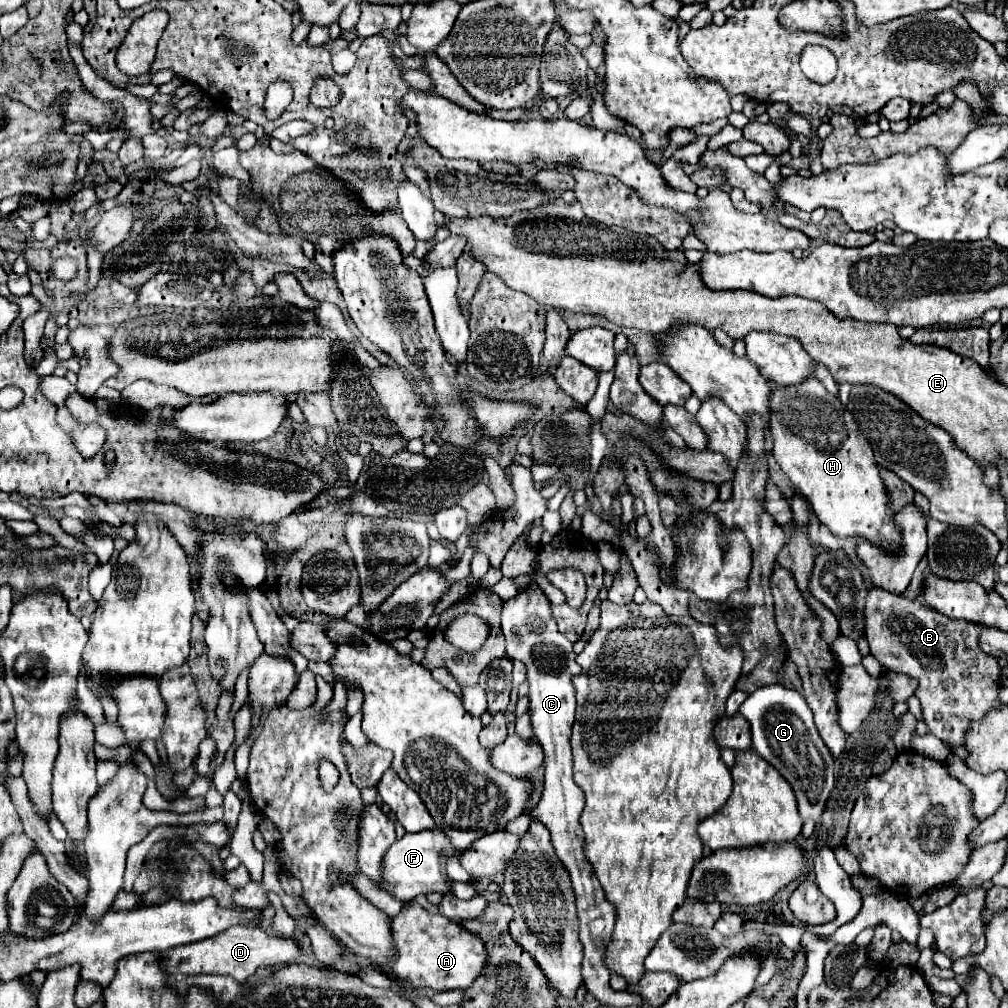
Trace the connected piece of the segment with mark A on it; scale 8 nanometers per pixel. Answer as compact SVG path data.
M412 901L396 917L392 917L390 931L396 955L390 963L386 963L384 971L416 989L466 989L478 975L482 975L482 965L486 961L484 943L458 921L446 919L440 913L432 915Z

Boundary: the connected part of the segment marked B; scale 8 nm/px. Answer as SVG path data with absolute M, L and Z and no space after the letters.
M872 587L866 593L864 625L870 653L886 669L918 679L916 697L922 703L924 721L930 727L930 733L944 743L962 745L968 723L972 719L982 719L986 711L1000 707L1000 667L994 657L978 651L980 625L950 619L926 607L920 599L908 601L906 597L880 587Z

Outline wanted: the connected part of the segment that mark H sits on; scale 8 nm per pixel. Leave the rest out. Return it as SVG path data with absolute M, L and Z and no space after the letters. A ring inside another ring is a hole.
M808 377L798 385L774 389L770 395L770 423L768 431L772 435L772 455L790 477L794 489L812 503L816 517L836 535L836 537L864 537L886 549L896 549L898 529L888 509L888 493L880 479L880 467L874 461L874 451L866 437L858 433L850 411L840 403L840 399L826 391L826 387L816 379Z

